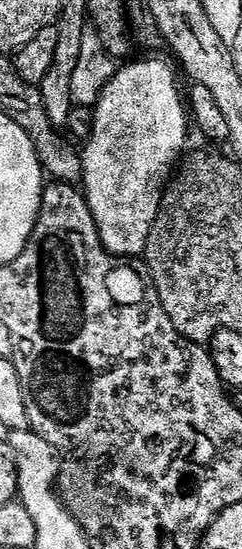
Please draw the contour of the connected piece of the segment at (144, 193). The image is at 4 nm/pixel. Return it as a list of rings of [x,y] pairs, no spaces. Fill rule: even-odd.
[[[144,56],[141,62],[129,61],[124,64],[129,66],[121,65],[117,69],[94,105],[86,135],[88,143],[84,150],[82,146],[82,193],[96,221],[100,243],[109,254],[125,260],[132,260],[135,254],[136,257],[143,255],[146,240],[150,240],[150,228],[154,228],[154,220],[160,211],[160,199],[164,196],[166,183],[178,159],[185,153],[188,126],[190,130],[186,102],[182,90],[180,94],[176,87],[177,71],[171,61],[163,62],[156,57],[160,56]]]

